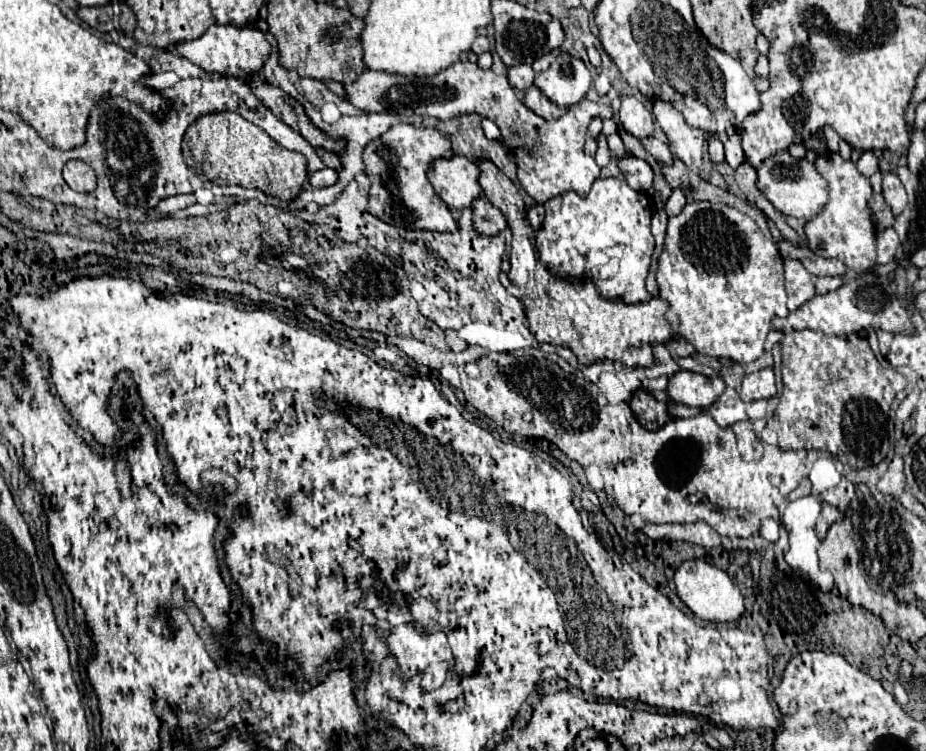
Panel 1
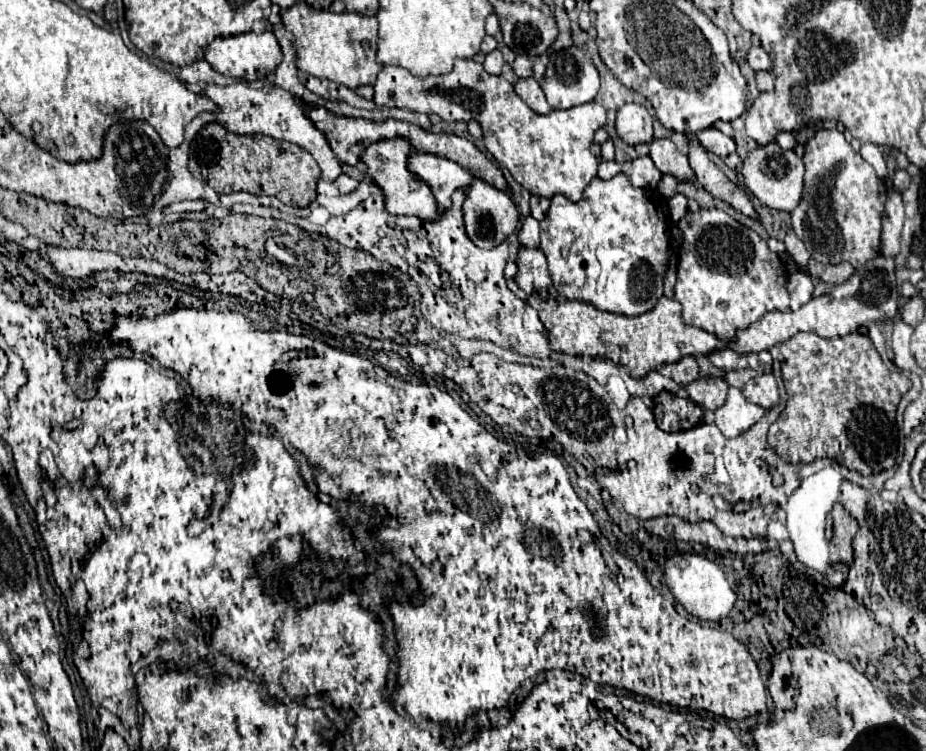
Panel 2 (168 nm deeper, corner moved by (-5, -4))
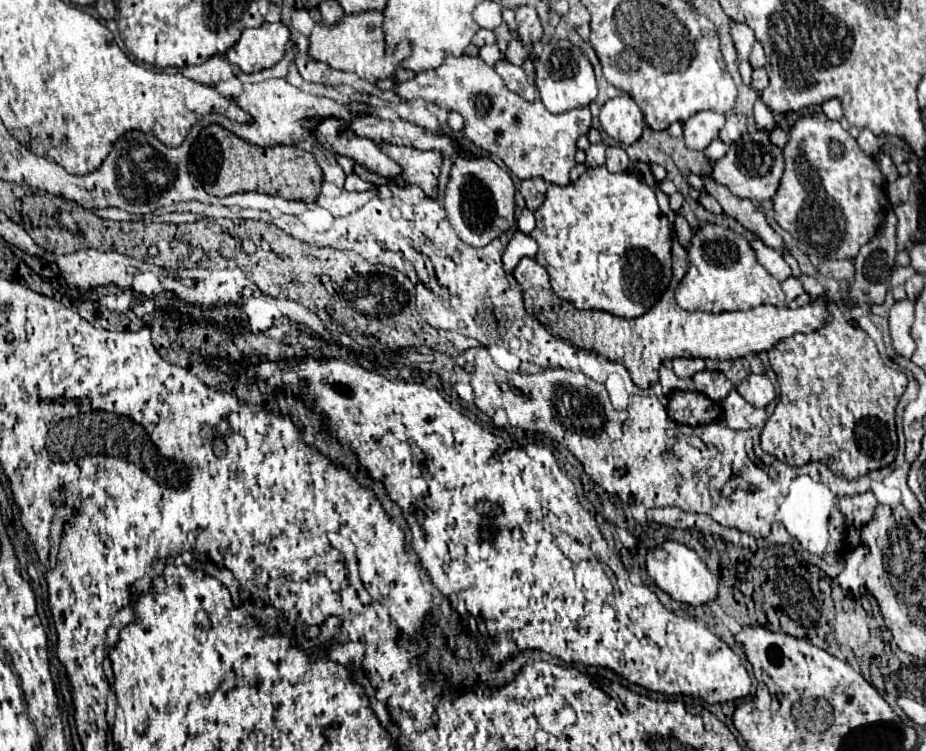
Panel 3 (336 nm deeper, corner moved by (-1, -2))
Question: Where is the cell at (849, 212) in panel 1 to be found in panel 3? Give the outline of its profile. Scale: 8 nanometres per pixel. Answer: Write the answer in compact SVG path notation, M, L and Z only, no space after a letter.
M823 112L801 116L793 124L789 142L783 146L783 160L785 172L773 198L775 222L793 238L797 238L801 252L809 256L823 260L853 260L859 248L873 238L873 232L877 232L881 220L885 218L885 178L875 160L863 154L857 140L847 130L843 130L837 120L829 120Z

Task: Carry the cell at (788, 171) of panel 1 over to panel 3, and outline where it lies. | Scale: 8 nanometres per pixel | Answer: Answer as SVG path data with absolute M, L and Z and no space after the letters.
M755 130L755 132L745 132L739 140L735 140L727 154L715 162L711 162L711 178L717 184L727 186L735 196L739 198L749 198L755 202L765 202L771 200L779 188L781 182L781 172L783 172L783 160L781 160L781 150L771 144L765 132Z

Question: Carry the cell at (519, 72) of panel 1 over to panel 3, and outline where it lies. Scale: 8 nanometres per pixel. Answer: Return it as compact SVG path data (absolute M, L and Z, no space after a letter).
M513 38L511 42L509 42L509 46L507 46L507 52L505 52L505 58L511 62L511 64L515 64L515 66L521 66L525 60L527 60L527 56L529 56L529 52L527 52L527 48L517 40L517 38Z

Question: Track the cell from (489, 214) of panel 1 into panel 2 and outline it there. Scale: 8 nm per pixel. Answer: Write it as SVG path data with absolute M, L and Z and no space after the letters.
M473 178L473 186L469 186L469 190L467 190L463 214L465 214L467 234L473 240L473 244L479 248L493 248L493 246L501 244L503 240L507 240L507 236L511 236L515 232L515 228L519 224L519 210L515 206L515 202L511 200L511 196L489 186L487 182L481 182L479 178Z

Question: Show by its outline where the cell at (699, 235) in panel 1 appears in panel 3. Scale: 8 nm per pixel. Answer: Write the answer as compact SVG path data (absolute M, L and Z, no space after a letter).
M707 224L695 230L691 240L689 262L691 268L677 288L677 304L685 310L703 312L731 312L731 310L751 310L759 304L785 306L785 294L777 278L773 278L755 258L749 240L735 234L729 228L717 224Z

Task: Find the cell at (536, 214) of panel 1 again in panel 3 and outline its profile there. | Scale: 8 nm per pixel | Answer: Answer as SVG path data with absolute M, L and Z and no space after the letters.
M529 178L521 182L521 194L529 210L537 210L543 204L545 192L547 192L547 182L541 178Z

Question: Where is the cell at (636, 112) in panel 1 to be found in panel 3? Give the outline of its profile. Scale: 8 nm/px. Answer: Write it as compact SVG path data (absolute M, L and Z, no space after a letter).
M631 96L607 100L599 112L601 128L623 144L633 144L643 132L643 114Z

